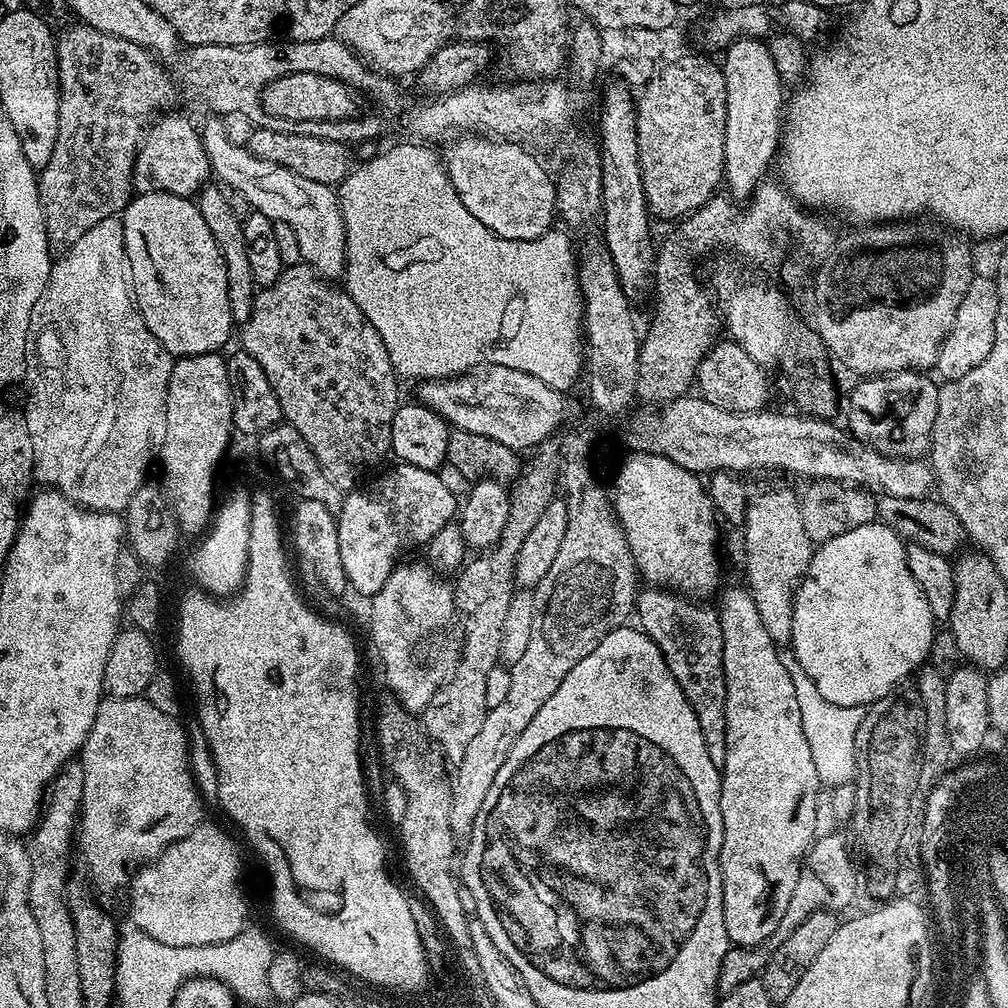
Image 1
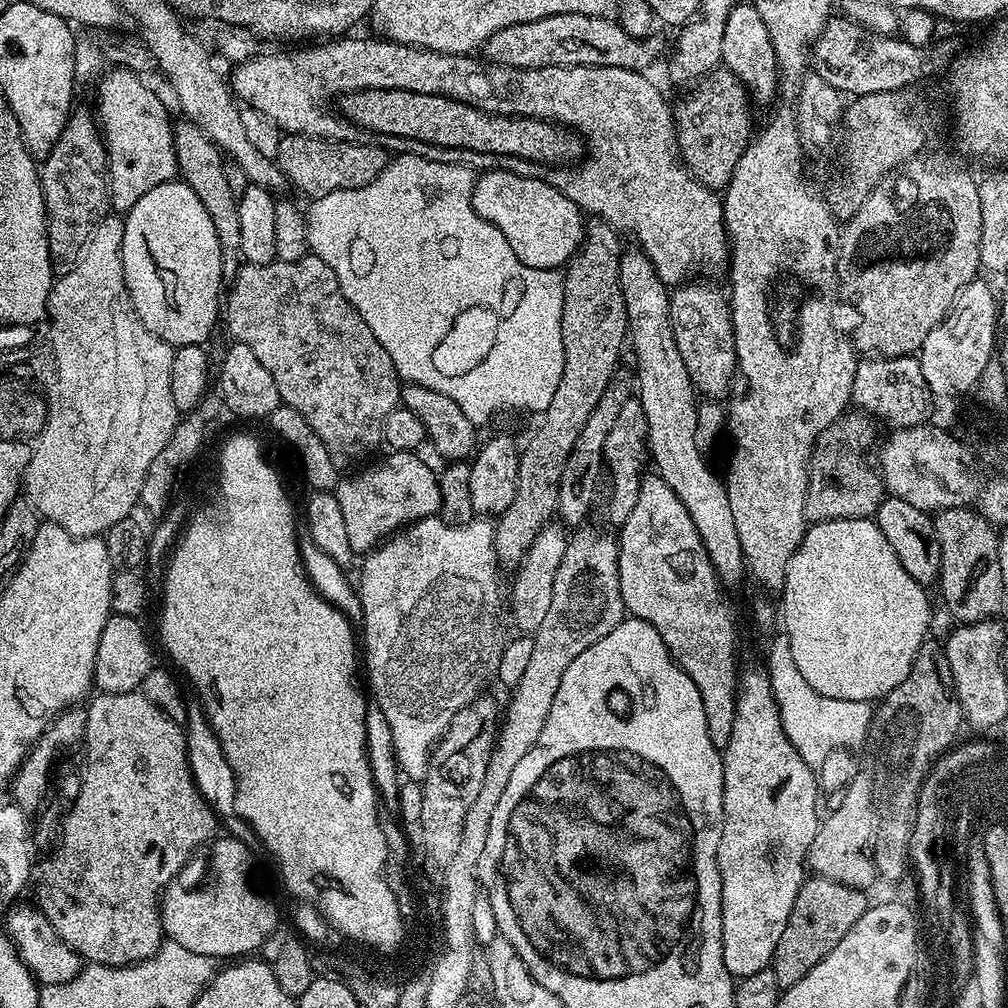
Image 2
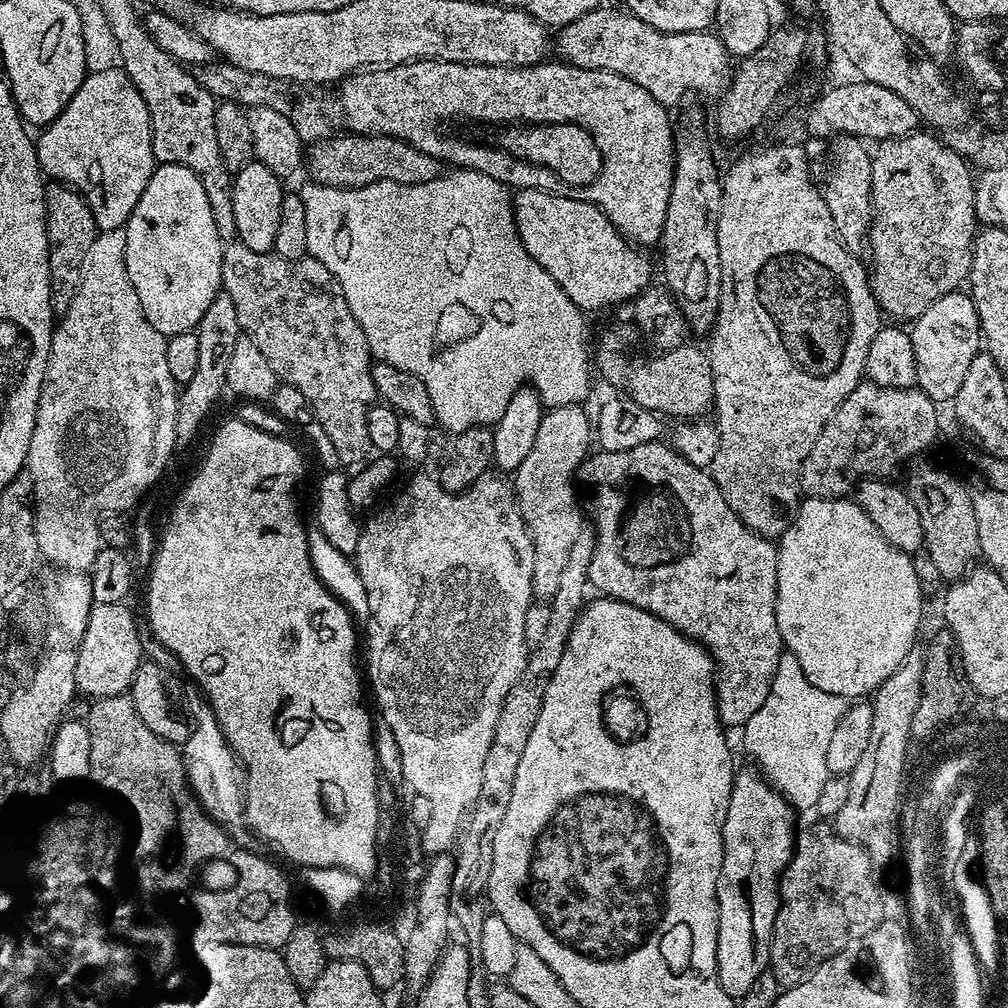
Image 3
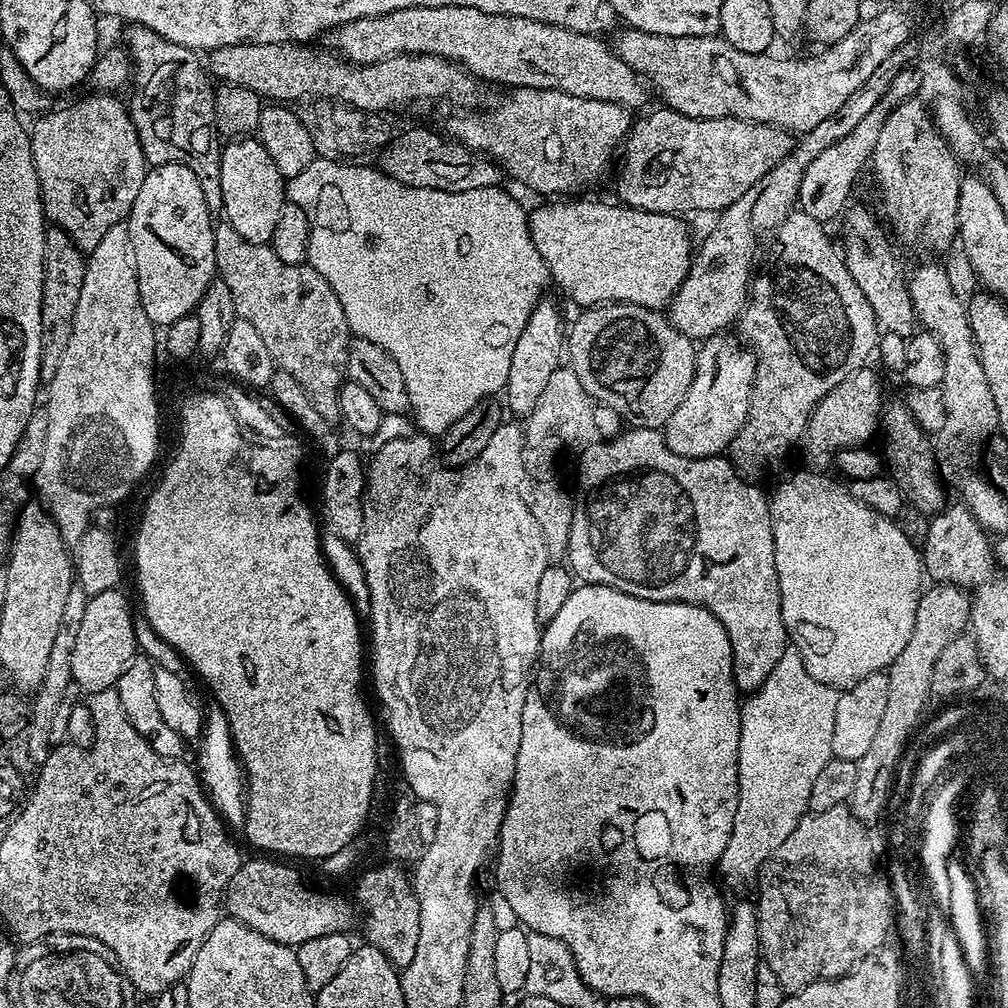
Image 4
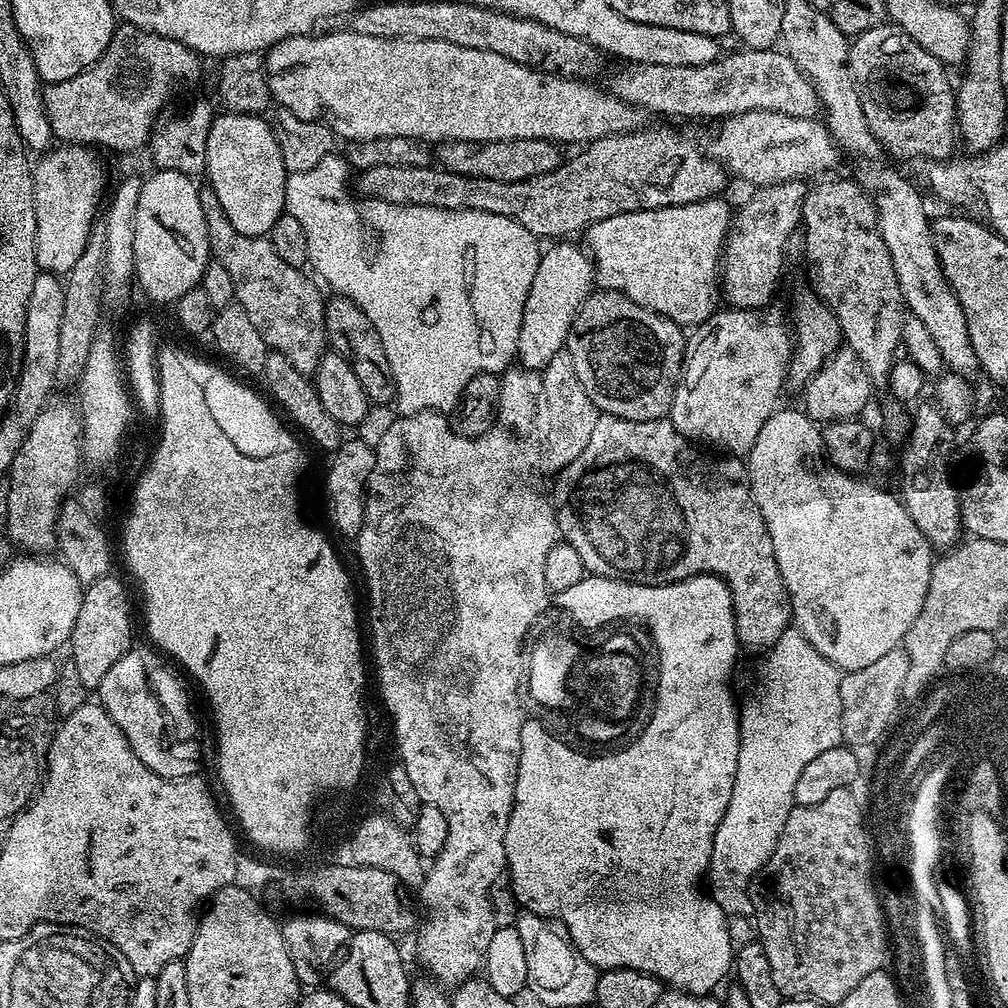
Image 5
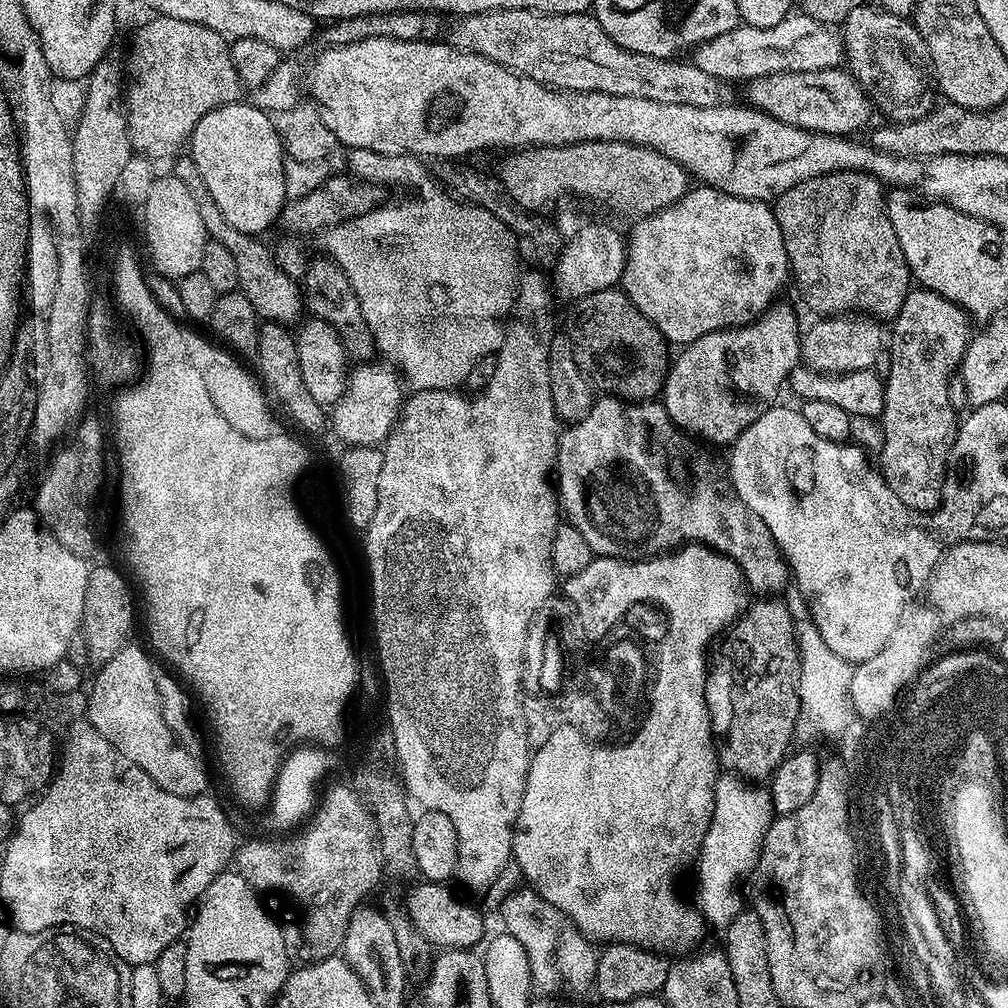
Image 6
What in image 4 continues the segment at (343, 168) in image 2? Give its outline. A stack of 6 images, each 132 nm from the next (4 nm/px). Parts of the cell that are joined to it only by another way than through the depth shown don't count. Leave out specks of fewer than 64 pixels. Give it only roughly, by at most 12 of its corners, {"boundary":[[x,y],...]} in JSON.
{"boundary":[[408,128],[380,171],[443,192],[495,188],[502,169],[443,131]]}

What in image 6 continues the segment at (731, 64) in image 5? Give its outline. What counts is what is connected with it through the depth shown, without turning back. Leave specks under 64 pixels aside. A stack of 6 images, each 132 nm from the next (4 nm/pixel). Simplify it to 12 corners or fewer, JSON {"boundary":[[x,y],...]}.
{"boundary":[[843,67],[747,81],[747,103],[823,136],[873,123],[872,99]]}

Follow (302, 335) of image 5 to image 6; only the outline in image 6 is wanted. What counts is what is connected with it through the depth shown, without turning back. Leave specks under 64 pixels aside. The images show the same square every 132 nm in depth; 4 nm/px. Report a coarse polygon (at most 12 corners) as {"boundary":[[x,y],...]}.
{"boundary":[[191,155],[171,175],[190,190],[205,233],[238,265],[257,317],[295,325],[301,285],[282,274],[263,239],[234,230]]}

